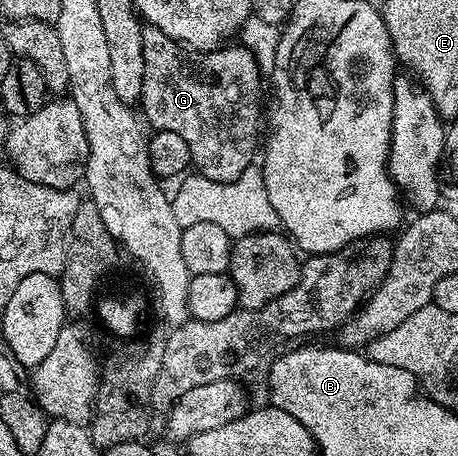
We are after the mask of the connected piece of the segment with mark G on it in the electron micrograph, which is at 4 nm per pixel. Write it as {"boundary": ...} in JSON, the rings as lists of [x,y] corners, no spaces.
{"boundary":[[[142,27],[143,38],[143,90],[139,101],[140,111],[145,111],[144,119],[149,119],[148,127],[153,130],[179,134],[191,150],[192,167],[202,176],[219,183],[237,180],[254,163],[253,155],[258,155],[257,131],[263,124],[263,104],[261,108],[261,79],[263,73],[253,53],[244,46],[222,46],[213,52],[194,52],[183,44],[172,40],[163,30]]]}

